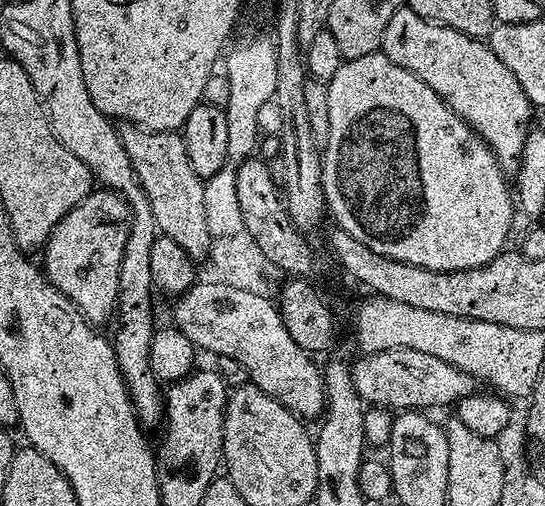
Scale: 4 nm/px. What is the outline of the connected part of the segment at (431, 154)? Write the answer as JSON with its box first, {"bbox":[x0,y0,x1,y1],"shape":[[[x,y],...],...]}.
{"bbox":[322,51,514,273],"shape":[[[381,51],[362,55],[362,59],[344,60],[342,67],[338,67],[338,71],[334,74],[334,79],[330,79],[326,84],[330,99],[330,131],[326,138],[328,146],[325,144],[322,149],[324,203],[327,212],[336,220],[333,222],[339,228],[350,231],[354,239],[366,243],[370,251],[386,255],[386,259],[394,259],[398,263],[410,263],[414,267],[426,267],[439,273],[477,269],[505,252],[507,245],[504,244],[507,243],[508,232],[512,229],[512,213],[514,217],[514,193],[510,188],[509,178],[500,168],[491,147],[435,91],[426,87],[426,83],[422,83],[418,75],[398,67],[398,63],[394,63]]]}

